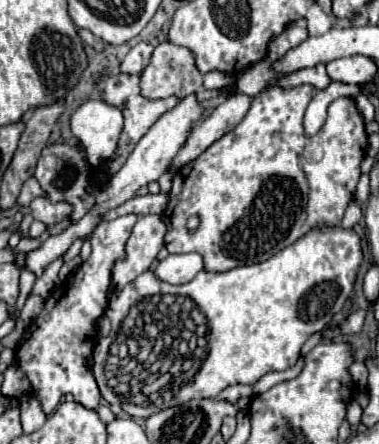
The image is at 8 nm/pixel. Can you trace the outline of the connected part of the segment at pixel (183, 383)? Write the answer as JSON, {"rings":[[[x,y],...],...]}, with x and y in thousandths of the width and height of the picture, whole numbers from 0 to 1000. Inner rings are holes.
{"rings":[[[858,511],[847,520],[815,520],[805,534],[778,543],[773,552],[752,556],[715,583],[652,601],[620,601],[588,615],[557,615],[557,610],[525,610],[520,624],[488,642],[451,642],[425,628],[393,606],[377,619],[367,619],[351,637],[340,637],[340,655],[319,655],[298,682],[288,682],[277,709],[293,718],[296,745],[282,759],[256,768],[245,786],[245,845],[251,858],[282,908],[314,912],[335,935],[346,939],[377,939],[388,944],[404,930],[420,930],[441,917],[462,917],[478,908],[493,908],[504,899],[567,899],[594,872],[604,867],[668,867],[678,863],[699,840],[715,836],[752,836],[773,827],[789,809],[794,777],[836,745],[847,745],[858,732],[873,727],[873,714],[905,696],[905,682],[921,673],[921,660],[931,651],[931,628],[942,619],[942,601],[953,592],[953,552],[947,529],[931,516],[900,516],[900,511]],[[451,655],[456,669],[488,669],[504,664],[515,682],[525,682],[525,700],[546,709],[546,732],[557,736],[557,791],[541,795],[509,795],[509,804],[478,809],[478,845],[272,845],[272,818],[288,802],[288,782],[309,761],[314,745],[314,718],[338,709],[340,696],[372,673],[401,664],[430,664]]]}

